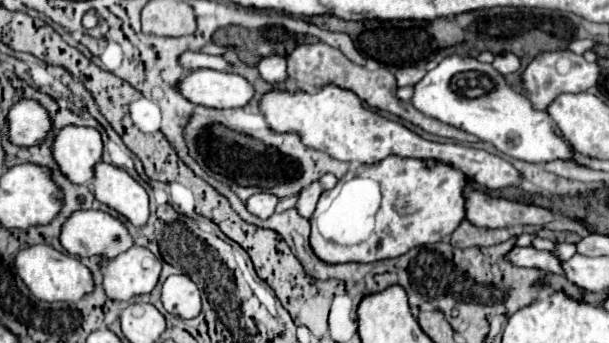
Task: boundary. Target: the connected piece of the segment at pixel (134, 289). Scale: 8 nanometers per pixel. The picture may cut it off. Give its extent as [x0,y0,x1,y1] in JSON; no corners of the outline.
[100,245,162,301]

